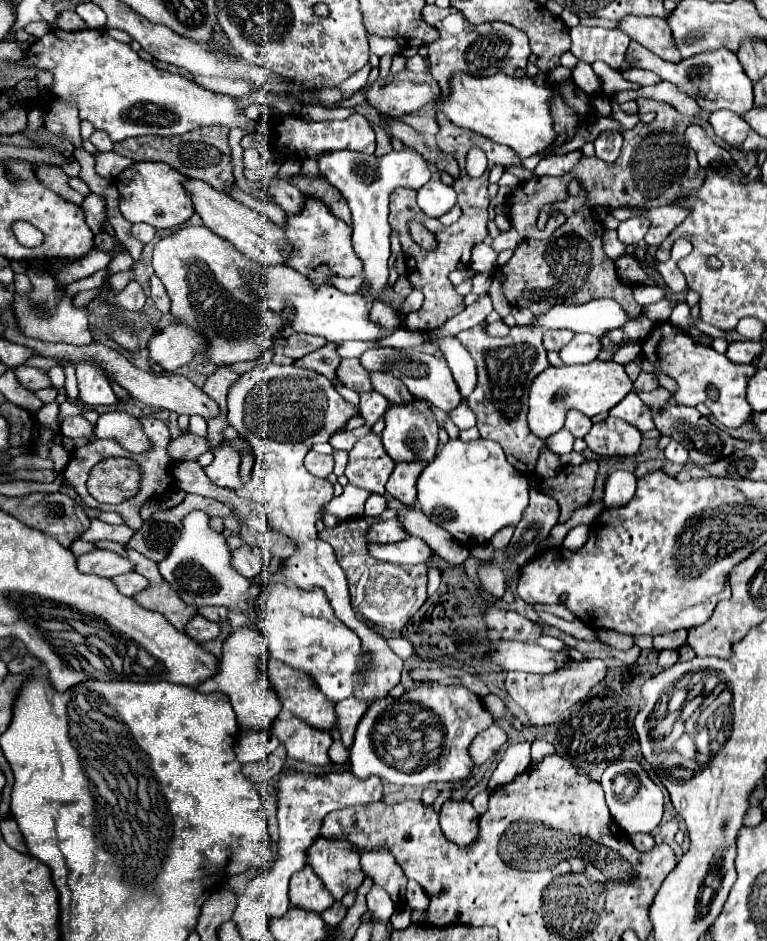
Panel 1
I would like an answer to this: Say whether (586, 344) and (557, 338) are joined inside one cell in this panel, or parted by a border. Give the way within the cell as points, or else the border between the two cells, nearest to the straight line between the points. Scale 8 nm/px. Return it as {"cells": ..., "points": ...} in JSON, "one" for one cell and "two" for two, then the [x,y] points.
{"cells":"two","points":[[559,352],[560,349],[563,349],[574,338],[575,334]]}

